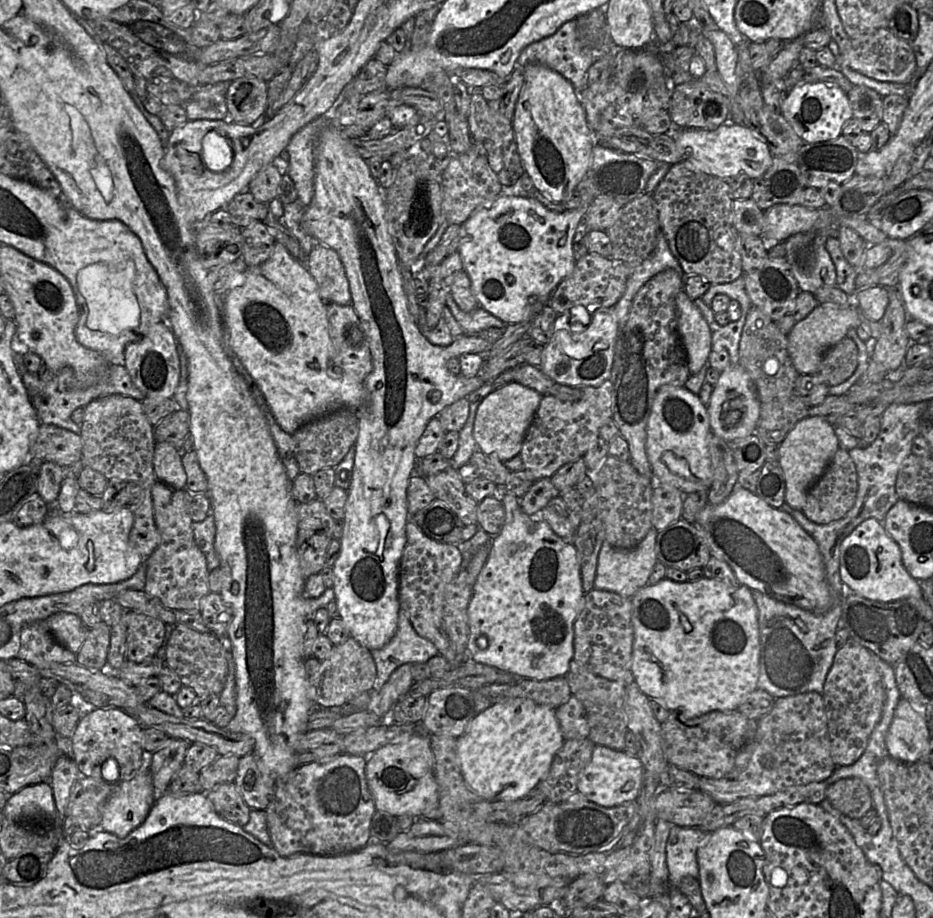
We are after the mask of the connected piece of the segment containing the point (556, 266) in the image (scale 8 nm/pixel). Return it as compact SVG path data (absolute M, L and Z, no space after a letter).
M585 188L580 191L581 204L572 210L555 212L534 197L500 195L491 205L484 206L462 224L462 239L458 253L468 274L475 297L483 309L506 324L515 324L539 314L548 305L559 283L575 268L573 238L595 196Z

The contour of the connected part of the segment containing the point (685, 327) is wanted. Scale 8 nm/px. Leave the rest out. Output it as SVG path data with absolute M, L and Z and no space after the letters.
M685 291L677 294L677 329L685 348L691 375L697 374L712 352L711 331L699 308Z

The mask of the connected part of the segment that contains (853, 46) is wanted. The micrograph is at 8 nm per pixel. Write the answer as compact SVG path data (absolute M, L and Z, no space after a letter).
M882 28L851 39L849 49L842 57L837 56L837 66L838 64L848 65L878 81L907 84L916 70L916 57L909 42L899 38L888 28Z

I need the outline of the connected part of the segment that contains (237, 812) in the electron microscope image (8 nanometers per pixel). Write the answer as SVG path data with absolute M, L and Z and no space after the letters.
M233 782L215 786L206 792L206 796L217 814L223 819L240 827L248 823L251 809L246 805Z

